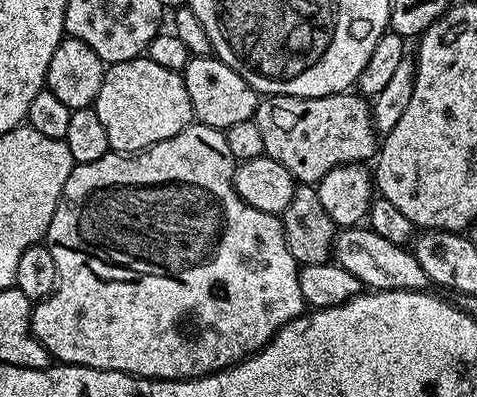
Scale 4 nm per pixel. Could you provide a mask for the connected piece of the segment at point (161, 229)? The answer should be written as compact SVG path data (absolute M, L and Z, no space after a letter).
M200 125L187 126L175 133L175 137L167 137L167 141L159 141L144 151L110 153L99 157L99 161L73 166L67 185L63 185L61 190L55 217L51 217L51 225L43 240L55 261L57 287L45 299L33 303L33 315L29 318L33 336L49 350L58 364L122 371L140 379L198 379L248 359L266 347L280 327L302 315L307 304L303 289L299 289L299 265L295 257L291 257L291 249L287 249L281 220L241 200L233 188L234 170L235 163L229 156L224 130Z

